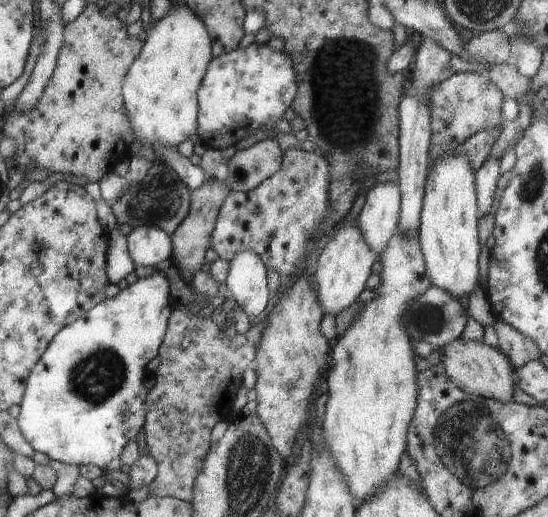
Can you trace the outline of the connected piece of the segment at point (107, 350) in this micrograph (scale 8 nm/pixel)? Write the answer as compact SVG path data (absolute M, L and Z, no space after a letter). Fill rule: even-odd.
M163 267L158 269L152 275L139 278L134 284L129 284L124 290L120 290L117 296L102 300L98 305L81 315L75 322L68 324L65 332L61 336L55 336L50 346L44 351L43 358L36 364L31 372L31 377L27 380L27 388L24 391L23 402L20 404L20 414L16 417L18 427L21 429L27 442L41 454L47 454L50 460L58 460L65 464L77 464L77 466L99 466L104 472L113 472L113 470L124 470L121 465L121 452L131 438L137 438L139 430L144 427L146 419L146 404L148 403L149 385L152 378L148 377L147 364L158 356L158 350L161 348L166 328L169 324L169 317L176 307L176 301L171 295L169 279Z

